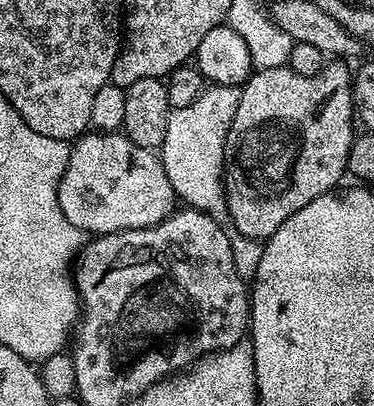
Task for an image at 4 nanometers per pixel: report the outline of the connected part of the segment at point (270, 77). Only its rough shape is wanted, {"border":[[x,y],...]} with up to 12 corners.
{"border":[[264,66],[225,142],[229,220],[266,242],[340,187],[353,72]]}

